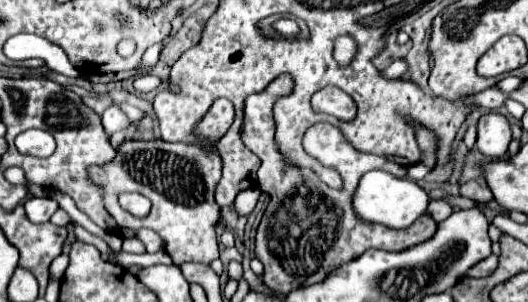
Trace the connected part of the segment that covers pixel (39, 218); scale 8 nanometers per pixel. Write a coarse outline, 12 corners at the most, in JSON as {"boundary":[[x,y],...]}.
{"boundary":[[50,197],[24,201],[26,217],[44,223],[54,215],[58,203]]}

